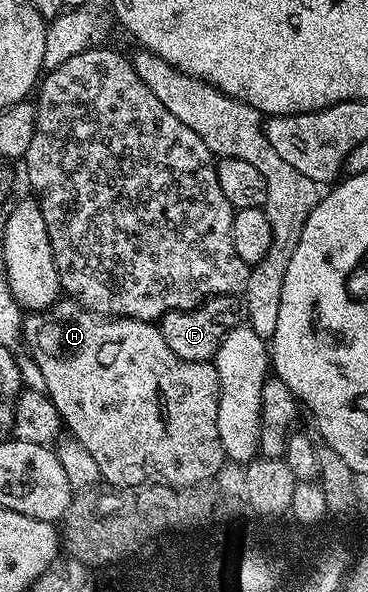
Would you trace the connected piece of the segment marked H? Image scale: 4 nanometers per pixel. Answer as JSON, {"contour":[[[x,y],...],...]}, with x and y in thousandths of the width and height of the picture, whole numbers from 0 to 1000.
{"contour":[[[182,500],[149,512],[114,532],[117,546],[109,547],[103,535],[84,534],[71,539],[68,551],[76,559],[95,557],[95,573],[84,578],[84,591],[95,596],[95,618],[106,623],[106,632],[117,637],[114,650],[122,654],[122,664],[136,672],[141,682],[155,689],[155,696],[171,704],[171,718],[188,728],[190,738],[215,747],[217,762],[228,769],[236,767],[258,779],[258,787],[269,792],[269,801],[283,807],[288,819],[302,824],[364,824],[391,818],[440,818],[446,821],[511,821],[514,818],[535,818],[538,814],[573,814],[582,801],[592,797],[603,787],[611,787],[606,772],[606,758],[601,757],[601,736],[590,736],[590,676],[595,674],[595,644],[590,642],[590,622],[582,610],[571,611],[527,611],[524,608],[492,608],[492,601],[481,601],[481,595],[465,593],[459,581],[448,581],[448,568],[438,568],[429,549],[416,544],[386,544],[383,541],[361,541],[359,537],[285,537],[277,530],[255,530],[247,524],[226,522],[217,510],[201,503]]]}

